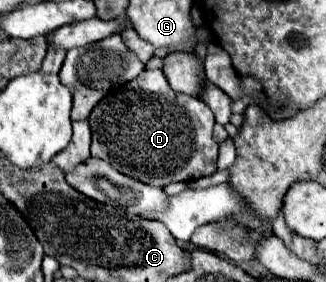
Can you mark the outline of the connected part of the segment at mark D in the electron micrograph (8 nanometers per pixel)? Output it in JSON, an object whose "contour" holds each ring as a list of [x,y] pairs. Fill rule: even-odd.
{"contour":[[[161,69],[143,71],[137,79],[107,93],[91,111],[89,123],[91,123],[91,133],[93,133],[91,155],[109,161],[123,175],[139,179],[147,185],[165,187],[173,181],[195,181],[199,177],[213,175],[217,171],[215,161],[217,161],[219,145],[213,139],[215,117],[211,109],[195,97],[175,93],[169,87],[167,77]]]}

